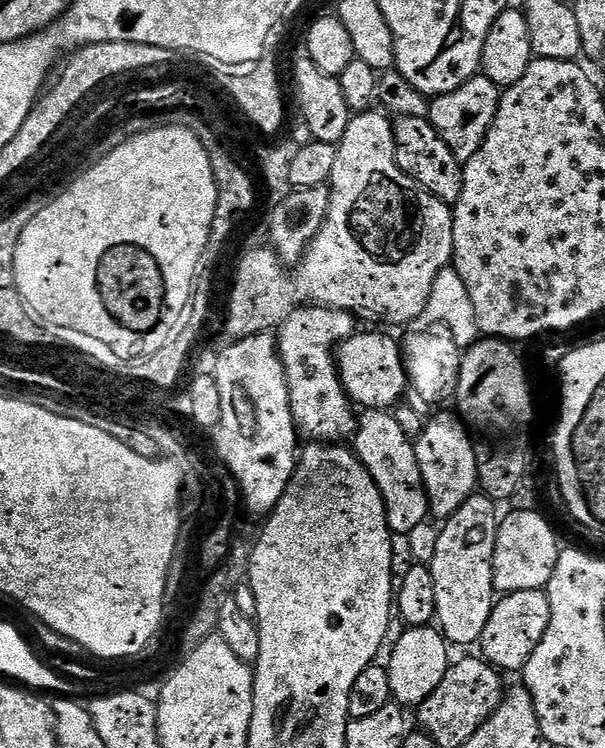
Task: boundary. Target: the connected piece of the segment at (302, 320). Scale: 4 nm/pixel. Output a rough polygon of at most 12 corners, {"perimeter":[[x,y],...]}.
{"perimeter":[[341,308],[291,312],[274,339],[296,431],[344,442],[358,423],[335,351]]}

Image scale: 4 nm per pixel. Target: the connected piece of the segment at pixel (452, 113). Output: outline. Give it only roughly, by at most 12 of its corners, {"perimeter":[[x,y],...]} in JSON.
{"perimeter":[[477,74],[431,101],[426,119],[466,162],[478,154],[502,90]]}

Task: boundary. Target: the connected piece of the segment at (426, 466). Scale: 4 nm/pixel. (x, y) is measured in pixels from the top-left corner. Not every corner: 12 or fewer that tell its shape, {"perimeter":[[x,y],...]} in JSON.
{"perimeter":[[433,415],[414,442],[440,522],[478,488],[463,419]]}

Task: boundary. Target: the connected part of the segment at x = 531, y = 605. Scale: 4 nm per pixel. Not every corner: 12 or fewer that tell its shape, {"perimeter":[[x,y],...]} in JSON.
{"perimeter":[[547,591],[501,595],[479,655],[519,673],[550,626]]}

